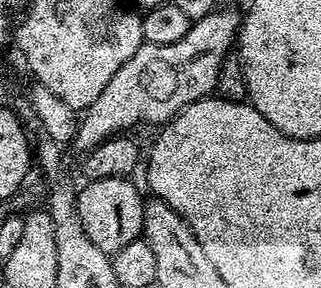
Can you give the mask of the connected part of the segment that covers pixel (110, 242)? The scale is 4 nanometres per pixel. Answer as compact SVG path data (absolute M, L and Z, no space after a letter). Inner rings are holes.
M119 176L118 178L102 178L101 180L90 180L76 193L76 206L78 208L78 218L82 224L82 230L86 232L86 238L90 238L90 242L94 242L94 246L98 246L98 250L106 253L117 252L122 250L122 246L126 246L130 242L141 239L144 231L144 205L145 197L140 197L138 189L132 185L131 179Z

